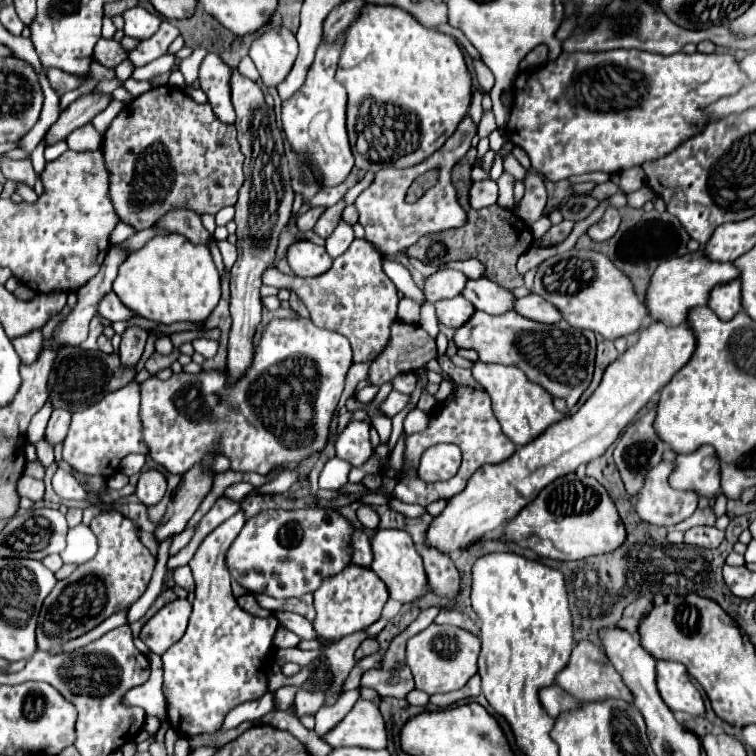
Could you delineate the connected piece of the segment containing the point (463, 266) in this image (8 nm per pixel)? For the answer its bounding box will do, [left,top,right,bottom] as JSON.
[448,260,482,280]

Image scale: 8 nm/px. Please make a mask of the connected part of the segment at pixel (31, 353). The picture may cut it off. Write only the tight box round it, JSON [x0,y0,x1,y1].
[12,330,44,366]

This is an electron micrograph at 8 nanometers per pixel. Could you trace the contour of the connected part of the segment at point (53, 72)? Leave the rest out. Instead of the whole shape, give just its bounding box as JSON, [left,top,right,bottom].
[46,68,86,96]

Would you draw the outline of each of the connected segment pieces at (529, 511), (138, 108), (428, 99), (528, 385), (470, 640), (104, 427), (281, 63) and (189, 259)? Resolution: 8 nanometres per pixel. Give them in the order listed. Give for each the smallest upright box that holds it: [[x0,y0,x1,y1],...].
[[504,472,626,560],[102,86,244,230],[336,4,472,172],[472,362,564,446],[406,624,480,694],[62,382,148,476],[250,28,298,88],[114,234,220,322]]

